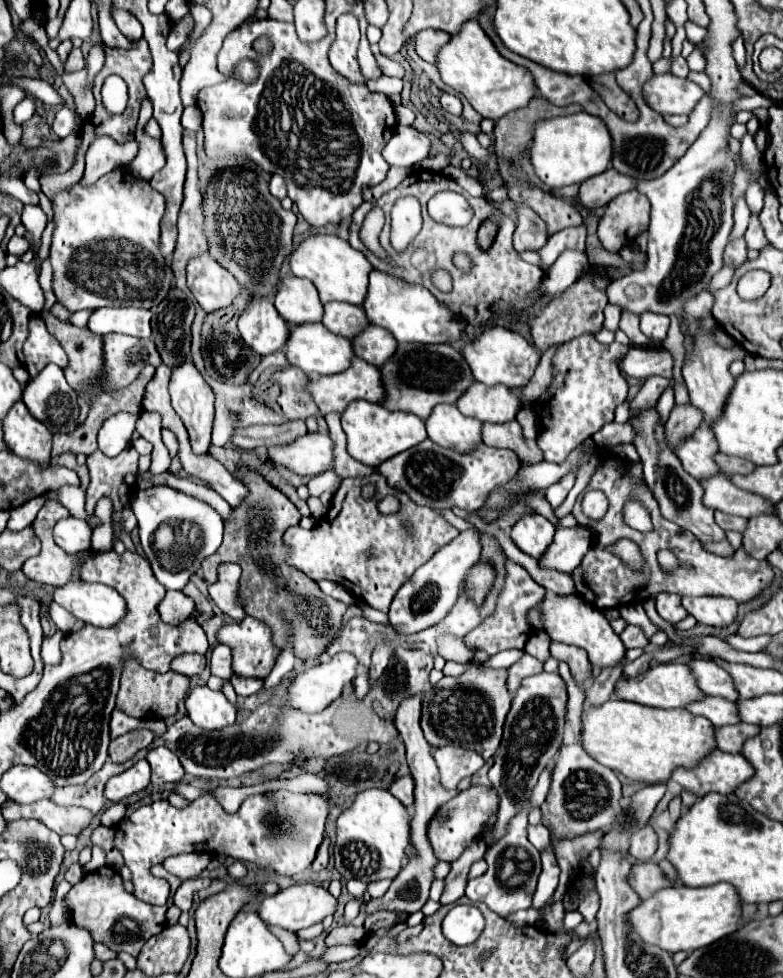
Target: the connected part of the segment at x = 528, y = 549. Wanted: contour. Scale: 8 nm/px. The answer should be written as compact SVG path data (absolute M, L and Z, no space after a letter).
M526 514L512 526L510 536L522 552L530 554L532 558L538 558L542 556L542 552L546 552L554 532L556 528L548 518L540 514Z

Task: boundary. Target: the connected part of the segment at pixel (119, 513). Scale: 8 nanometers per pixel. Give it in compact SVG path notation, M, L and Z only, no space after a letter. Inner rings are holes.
M132 447L124 449L118 456L108 458L104 456L100 450L96 450L94 454L88 456L88 470L90 470L90 484L88 484L88 496L86 496L86 514L90 516L88 524L90 528L98 528L102 526L102 520L96 516L94 508L98 504L100 498L108 496L112 500L112 528L114 528L114 542L120 540L120 534L132 534L132 530L136 528L136 516L132 512L132 496L136 492L136 480L124 480L124 478L136 478L138 471L139 454Z

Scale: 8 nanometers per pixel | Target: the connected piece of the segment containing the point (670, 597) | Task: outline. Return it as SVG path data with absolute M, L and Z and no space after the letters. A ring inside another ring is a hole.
M658 594L656 596L656 610L670 624L678 624L688 614L680 604L680 596L678 594Z

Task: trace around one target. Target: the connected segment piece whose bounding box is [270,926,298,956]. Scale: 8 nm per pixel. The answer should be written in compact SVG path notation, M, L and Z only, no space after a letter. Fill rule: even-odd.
M270 928L282 942L284 942L284 948L286 948L286 952L290 954L290 956L296 956L298 954L298 940L296 940L296 934L292 934L292 932L286 932L286 930L282 930L282 928Z

